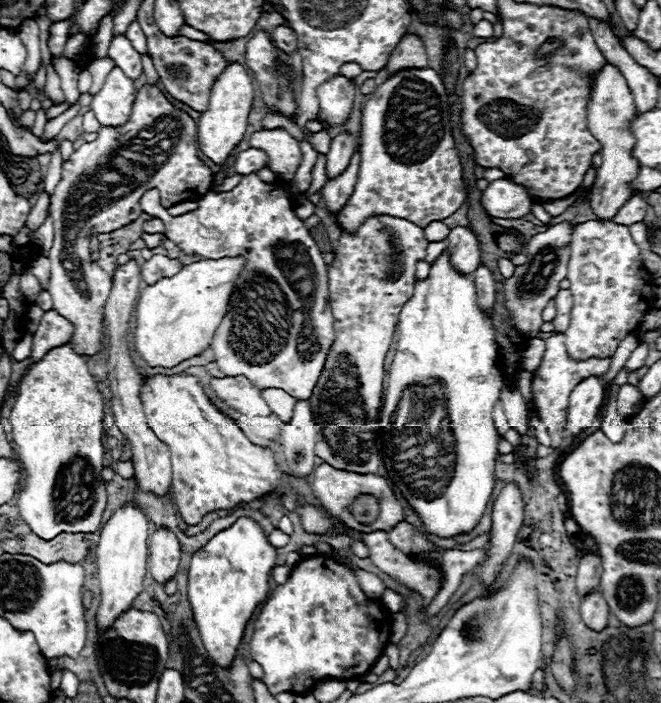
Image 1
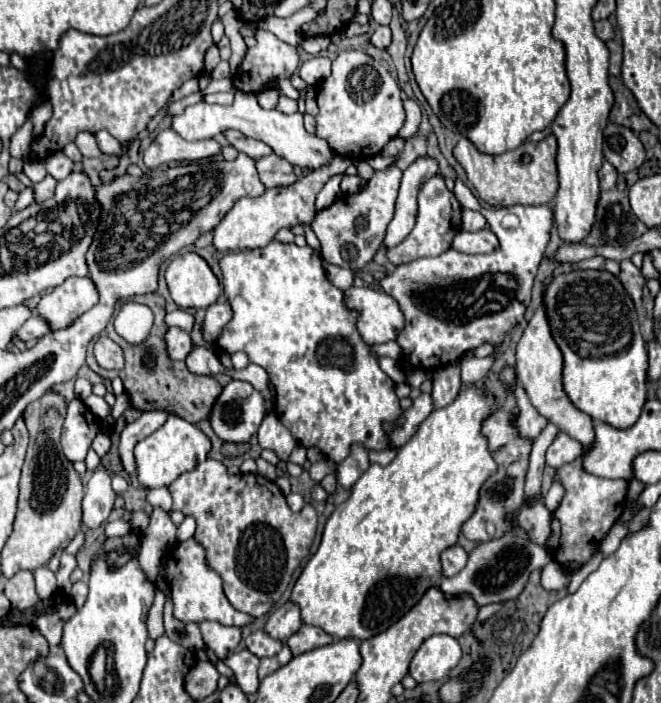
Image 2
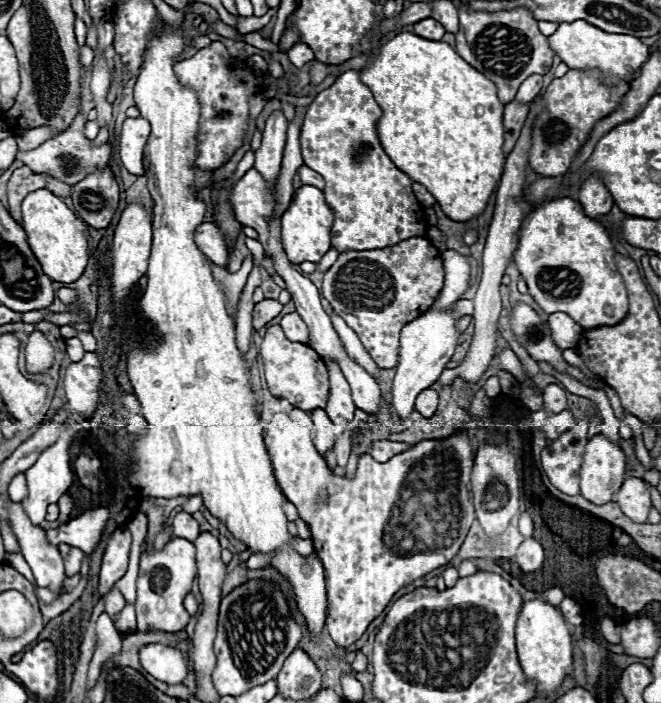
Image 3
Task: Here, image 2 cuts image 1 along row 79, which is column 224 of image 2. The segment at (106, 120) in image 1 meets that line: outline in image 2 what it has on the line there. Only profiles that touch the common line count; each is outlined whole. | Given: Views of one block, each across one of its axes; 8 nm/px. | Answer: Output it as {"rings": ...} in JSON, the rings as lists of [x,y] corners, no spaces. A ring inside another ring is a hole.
{"rings":[[[236,92],[234,104],[230,106],[220,106],[220,104],[208,104],[208,102],[198,102],[194,106],[188,106],[180,116],[172,118],[172,130],[178,132],[184,140],[206,140],[214,138],[216,134],[222,134],[224,130],[234,128],[240,130],[248,138],[262,140],[268,144],[274,154],[280,158],[292,162],[294,166],[308,168],[308,170],[320,170],[324,166],[330,166],[334,158],[334,150],[324,142],[324,138],[308,134],[302,124],[302,114],[284,114],[278,110],[264,110],[256,102],[256,94],[244,94]]]}

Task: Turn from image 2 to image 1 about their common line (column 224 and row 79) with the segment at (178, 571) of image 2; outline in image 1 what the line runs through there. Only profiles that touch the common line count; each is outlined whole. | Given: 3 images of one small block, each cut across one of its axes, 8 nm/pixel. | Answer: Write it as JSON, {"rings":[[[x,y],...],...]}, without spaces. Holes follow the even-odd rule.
{"rings":[[[606,66],[596,76],[592,100],[588,104],[588,128],[594,134],[594,138],[598,138],[598,142],[602,144],[602,152],[600,152],[602,166],[598,170],[598,178],[592,188],[592,200],[590,200],[596,220],[604,220],[604,222],[612,220],[618,214],[618,210],[626,204],[626,198],[632,196],[630,182],[638,176],[638,162],[630,154],[630,150],[634,148],[634,136],[630,134],[630,130],[626,130],[626,122],[630,122],[634,114],[636,114],[634,98],[624,76],[616,66]]]}

